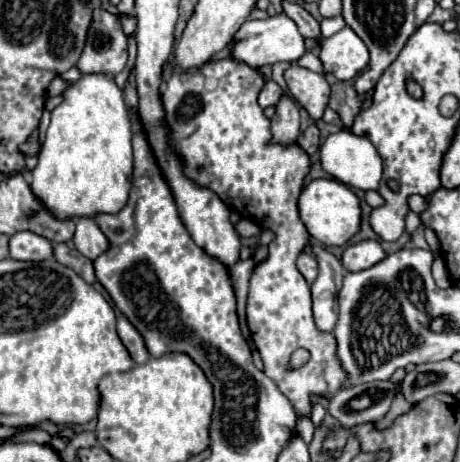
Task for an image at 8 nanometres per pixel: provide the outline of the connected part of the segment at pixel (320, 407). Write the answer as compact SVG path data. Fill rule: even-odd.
M314 397L314 409L312 409L312 423L314 423L314 427L320 427L324 417L326 417L324 403L320 401L320 397Z

